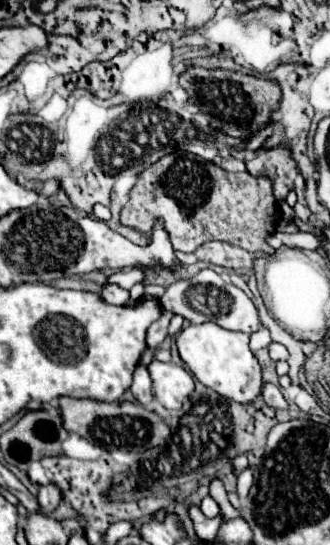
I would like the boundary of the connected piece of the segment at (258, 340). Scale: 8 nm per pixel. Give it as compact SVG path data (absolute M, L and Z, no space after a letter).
M262 327L262 329L260 329L256 335L252 335L252 337L250 337L250 349L252 349L254 353L256 353L258 349L264 349L264 347L268 347L268 345L272 343L272 339L270 339L270 337L264 337L262 333L266 335L268 331Z

